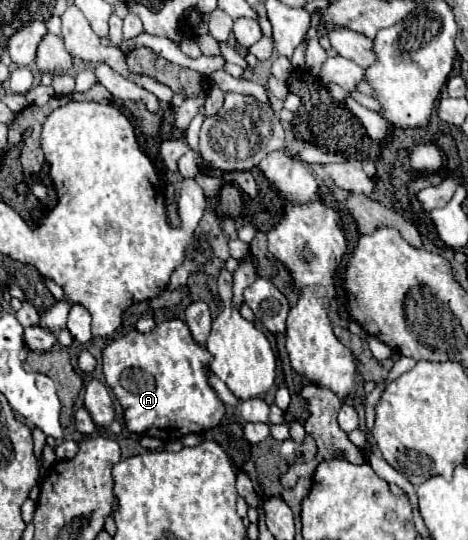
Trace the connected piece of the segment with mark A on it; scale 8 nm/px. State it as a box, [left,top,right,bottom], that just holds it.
[102,319,226,441]

